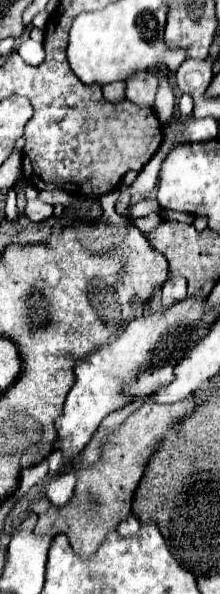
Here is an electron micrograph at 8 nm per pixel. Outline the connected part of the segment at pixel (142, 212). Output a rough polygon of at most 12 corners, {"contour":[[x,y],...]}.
{"contour":[[151,198],[129,206],[133,218],[159,214],[161,208]]}

